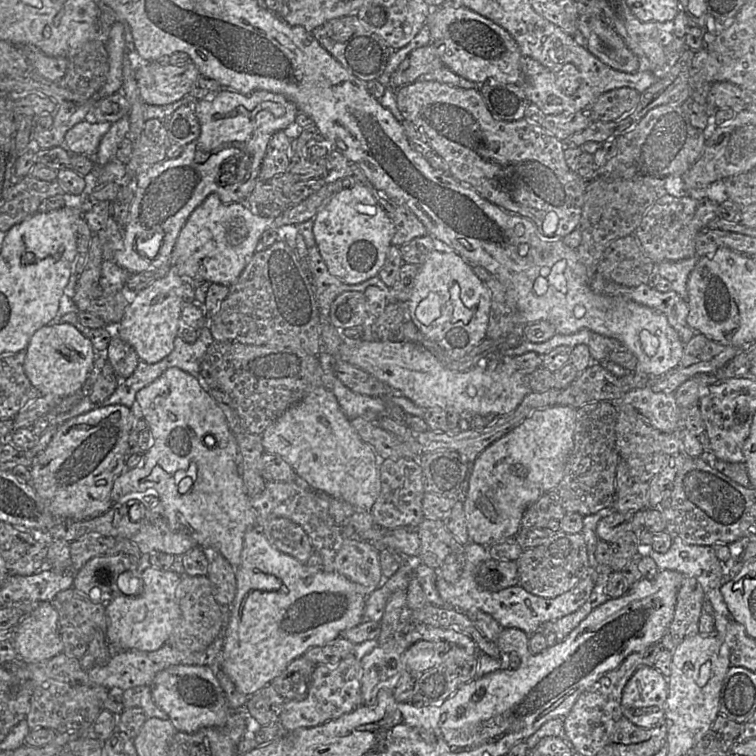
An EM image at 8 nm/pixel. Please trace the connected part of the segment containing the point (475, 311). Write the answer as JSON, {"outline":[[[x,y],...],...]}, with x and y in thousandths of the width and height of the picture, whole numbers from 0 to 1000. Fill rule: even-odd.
{"outline":[[[573,331],[554,353],[537,407],[562,447],[577,452],[597,474],[608,475],[643,447],[649,390],[624,352],[607,336]]]}

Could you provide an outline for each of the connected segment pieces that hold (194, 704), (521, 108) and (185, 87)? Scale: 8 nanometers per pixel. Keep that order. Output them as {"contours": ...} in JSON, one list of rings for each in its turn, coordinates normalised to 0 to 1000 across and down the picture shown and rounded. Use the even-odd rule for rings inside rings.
{"contours":[[[[230,880],[212,888],[198,906],[205,930],[224,946],[234,967],[255,970],[270,962],[292,962],[307,938],[276,881]]],[[[639,110],[635,122],[653,156],[672,161],[693,157],[700,135],[685,112]]],[[[187,82],[179,95],[185,127],[197,139],[221,139],[249,127],[265,101],[254,82],[241,87]]]]}

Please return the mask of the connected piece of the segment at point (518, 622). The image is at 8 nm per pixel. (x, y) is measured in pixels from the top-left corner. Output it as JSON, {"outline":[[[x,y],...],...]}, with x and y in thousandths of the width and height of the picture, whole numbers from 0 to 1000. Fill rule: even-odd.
{"outline":[[[798,673],[787,680],[771,684],[769,706],[771,708],[775,720],[780,750],[778,751],[775,761],[761,776],[734,791],[718,791],[705,787],[692,779],[687,772],[659,783],[639,780],[630,770],[630,751],[636,743],[648,739],[648,734],[646,724],[630,718],[619,718],[614,722],[615,747],[607,766],[602,771],[591,771],[582,758],[578,758],[577,776],[581,787],[602,807],[618,810],[620,807],[634,806],[649,813],[663,829],[683,831],[702,840],[710,836],[714,827],[720,823],[734,823],[735,820],[761,810],[780,790],[791,762],[791,755],[787,751],[791,751],[794,747],[787,738],[787,728],[792,716],[788,708],[788,696],[802,681],[804,681],[804,675]]]}

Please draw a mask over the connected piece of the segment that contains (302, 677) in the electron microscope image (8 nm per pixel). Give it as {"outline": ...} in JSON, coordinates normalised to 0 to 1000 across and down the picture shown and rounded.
{"outline":[[[394,869],[357,906],[377,926],[399,927],[407,919],[417,881],[402,869]]]}

